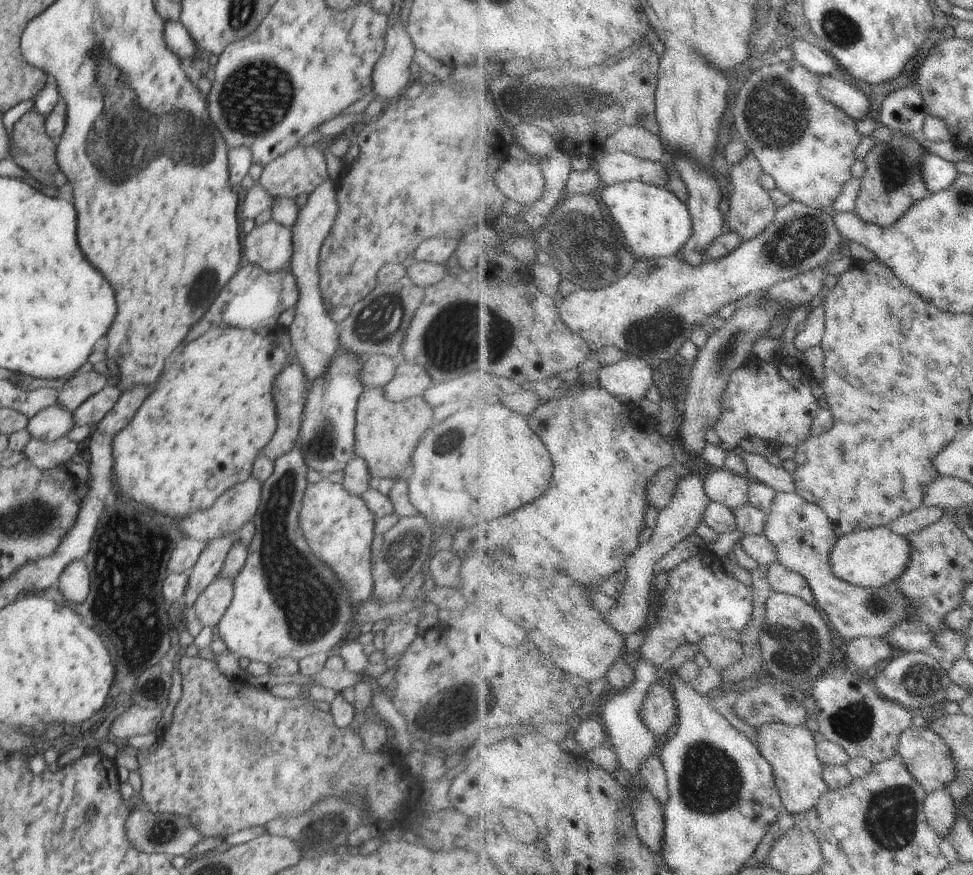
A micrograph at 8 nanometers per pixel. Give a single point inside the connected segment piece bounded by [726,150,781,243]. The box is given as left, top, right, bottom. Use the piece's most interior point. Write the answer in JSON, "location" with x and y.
{"location":[752,210]}

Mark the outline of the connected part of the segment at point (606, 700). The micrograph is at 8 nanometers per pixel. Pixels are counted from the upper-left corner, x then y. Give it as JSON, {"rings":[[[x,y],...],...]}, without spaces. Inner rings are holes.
{"rings":[[[639,654],[635,666],[637,668],[637,679],[632,687],[624,693],[612,691],[598,700],[602,706],[598,710],[598,715],[606,722],[609,730],[608,746],[612,747],[618,755],[618,760],[621,763],[620,769],[624,769],[629,773],[642,777],[641,770],[643,769],[644,761],[653,755],[656,748],[656,735],[653,730],[647,725],[647,722],[641,717],[644,703],[647,702],[649,690],[659,680],[663,679],[662,671],[651,662],[648,662]]]}

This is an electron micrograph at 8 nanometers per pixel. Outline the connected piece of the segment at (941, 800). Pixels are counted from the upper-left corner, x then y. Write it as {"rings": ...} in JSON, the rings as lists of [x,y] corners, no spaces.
{"rings":[[[947,788],[927,793],[924,802],[927,823],[943,837],[948,837],[953,831],[957,819],[957,806]]]}

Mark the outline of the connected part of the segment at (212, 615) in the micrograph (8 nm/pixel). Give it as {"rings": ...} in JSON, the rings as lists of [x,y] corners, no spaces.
{"rings":[[[214,579],[193,604],[191,617],[200,620],[202,626],[216,629],[233,597],[234,579]]]}

